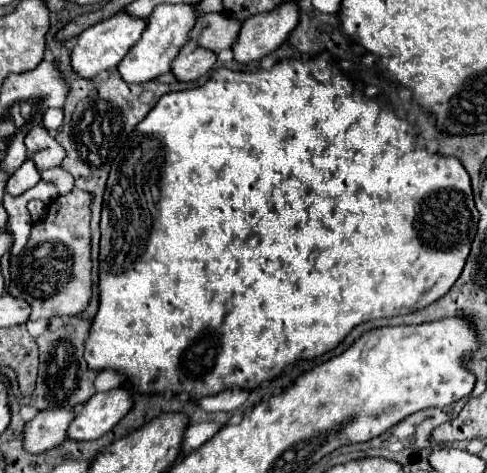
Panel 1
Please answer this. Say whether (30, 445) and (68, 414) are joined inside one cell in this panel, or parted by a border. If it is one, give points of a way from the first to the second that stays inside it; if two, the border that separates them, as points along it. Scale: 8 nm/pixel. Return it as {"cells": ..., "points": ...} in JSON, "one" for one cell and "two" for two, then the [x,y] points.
{"cells":"one","points":[[36,446]]}

